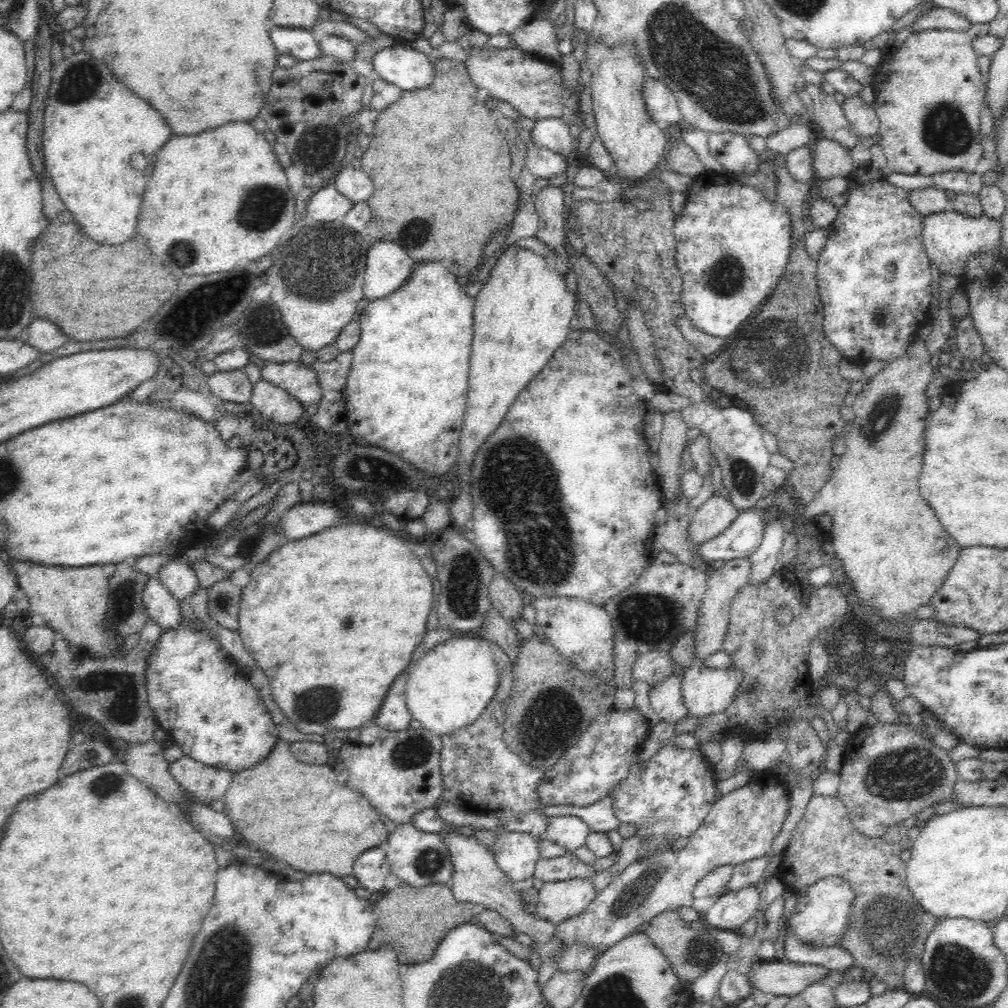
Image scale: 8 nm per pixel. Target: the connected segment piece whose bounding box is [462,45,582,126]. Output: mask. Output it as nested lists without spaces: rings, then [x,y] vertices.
[[[470,45],[464,68],[477,89],[488,90],[493,99],[507,102],[521,116],[538,121],[543,118],[560,118],[567,125],[580,125],[578,97],[562,86],[561,69],[549,60],[524,53],[518,47],[499,48]]]

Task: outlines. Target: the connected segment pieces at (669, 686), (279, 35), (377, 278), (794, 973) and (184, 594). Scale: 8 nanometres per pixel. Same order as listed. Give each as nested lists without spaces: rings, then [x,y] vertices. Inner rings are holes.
[[[673,674],[649,688],[649,700],[652,710],[664,722],[675,724],[688,714],[682,700],[681,679]]]
[[[272,26],[269,30],[275,56],[287,54],[293,56],[298,62],[313,60],[320,56],[318,43],[312,38],[311,29]]]
[[[379,240],[368,246],[366,252],[366,270],[364,276],[363,297],[375,301],[384,298],[410,278],[418,262],[406,256],[405,248]]]
[[[782,960],[758,961],[753,967],[745,969],[751,990],[760,990],[767,996],[798,995],[811,982],[822,980],[828,973],[826,967],[812,964],[794,964]]]
[[[166,558],[158,570],[157,577],[178,600],[188,598],[198,586],[194,569],[180,558]]]

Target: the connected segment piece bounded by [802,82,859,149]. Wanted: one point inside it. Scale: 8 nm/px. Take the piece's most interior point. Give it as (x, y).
(827, 115)

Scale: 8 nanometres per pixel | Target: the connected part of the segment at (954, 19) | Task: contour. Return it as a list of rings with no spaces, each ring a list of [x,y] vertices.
[[[936,7],[923,16],[918,17],[912,24],[914,31],[937,28],[940,30],[950,30],[958,32],[968,32],[972,28],[972,23],[968,18],[962,16],[960,12],[950,10],[949,8]]]

